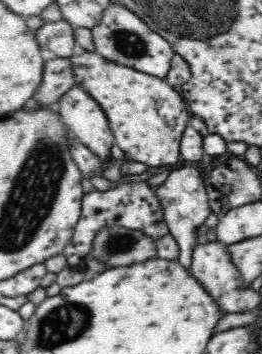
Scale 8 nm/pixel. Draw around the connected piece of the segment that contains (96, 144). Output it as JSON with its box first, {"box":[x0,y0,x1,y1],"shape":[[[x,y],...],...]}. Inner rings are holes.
{"box":[57,85,114,159],"shape":[[[73,85],[57,101],[61,120],[73,133],[73,137],[87,146],[93,153],[113,159],[109,150],[113,145],[114,135],[109,127],[109,120],[99,102],[81,85]]]}

